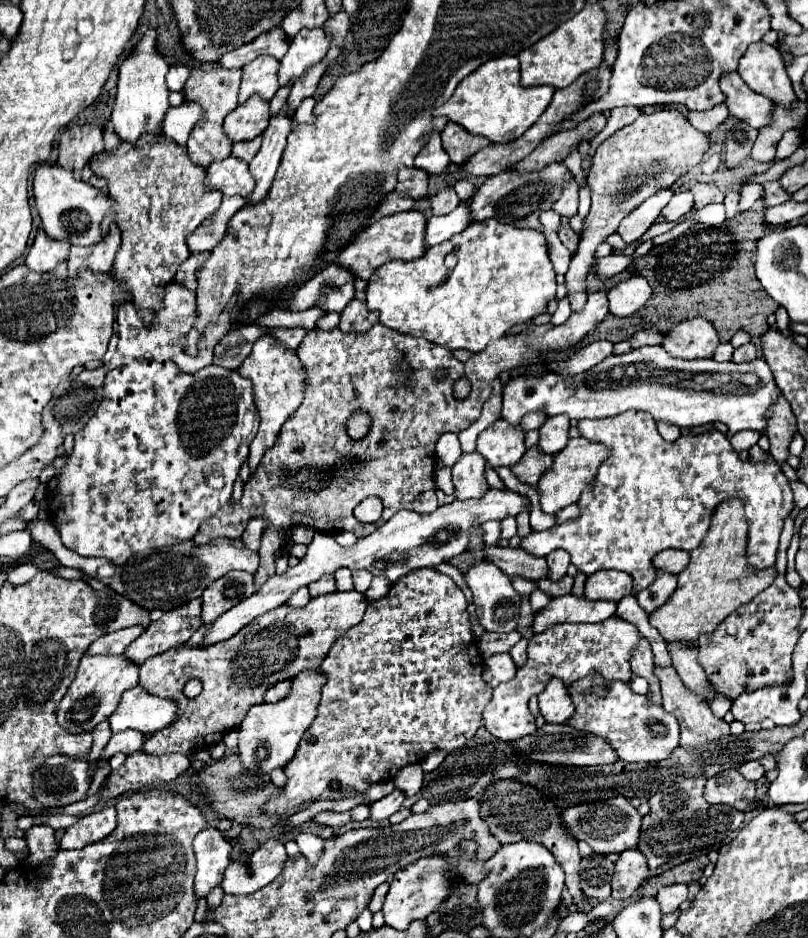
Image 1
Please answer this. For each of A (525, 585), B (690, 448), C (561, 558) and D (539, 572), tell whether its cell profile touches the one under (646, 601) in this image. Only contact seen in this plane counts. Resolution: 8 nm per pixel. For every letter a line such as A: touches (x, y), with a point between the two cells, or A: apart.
A: apart
B: touches (647, 586)
C: apart
D: apart

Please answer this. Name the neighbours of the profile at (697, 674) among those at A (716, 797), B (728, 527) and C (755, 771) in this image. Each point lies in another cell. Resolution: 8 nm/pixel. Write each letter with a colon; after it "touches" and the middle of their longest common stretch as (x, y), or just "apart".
A: apart
B: touches (680, 644)
C: apart

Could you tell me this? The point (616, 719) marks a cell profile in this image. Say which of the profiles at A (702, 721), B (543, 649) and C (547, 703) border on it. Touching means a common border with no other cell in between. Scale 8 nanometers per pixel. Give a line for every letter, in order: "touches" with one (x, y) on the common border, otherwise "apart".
A: touches (677, 721)
B: touches (585, 676)
C: touches (572, 704)

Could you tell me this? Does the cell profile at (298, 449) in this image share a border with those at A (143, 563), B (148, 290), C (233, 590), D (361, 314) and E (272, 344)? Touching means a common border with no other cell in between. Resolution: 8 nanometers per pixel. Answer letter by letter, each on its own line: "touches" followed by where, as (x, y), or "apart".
A: touches (214, 539)
B: apart
C: touches (253, 582)
D: touches (356, 333)
E: touches (294, 413)

